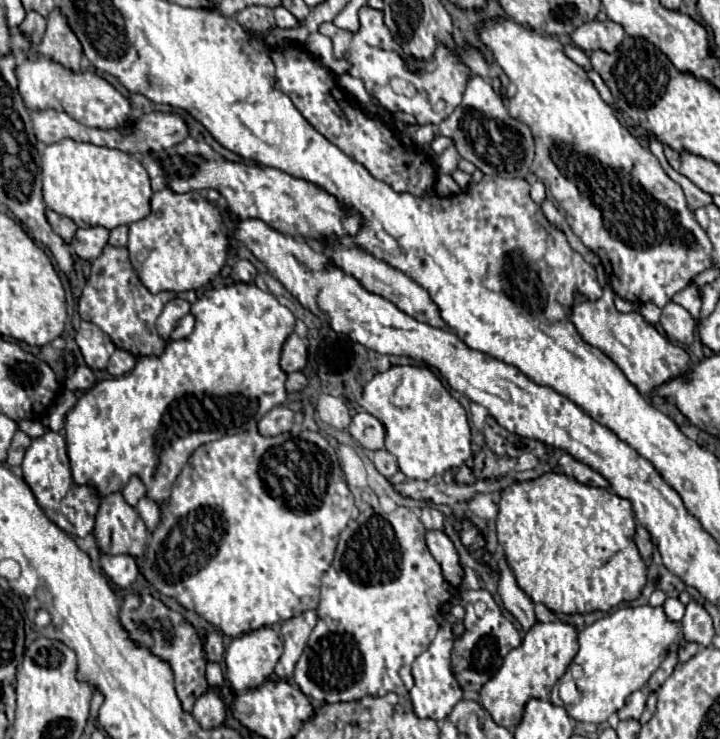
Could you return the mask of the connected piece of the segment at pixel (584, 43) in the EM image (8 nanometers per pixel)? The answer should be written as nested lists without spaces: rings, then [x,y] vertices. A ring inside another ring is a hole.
[[[586,21],[574,33],[570,35],[572,45],[580,47],[582,51],[594,51],[602,49],[606,53],[612,53],[618,47],[618,41],[622,41],[624,29],[614,21]]]

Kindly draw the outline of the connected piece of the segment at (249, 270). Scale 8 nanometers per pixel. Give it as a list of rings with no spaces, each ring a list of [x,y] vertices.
[[[238,259],[234,265],[232,265],[232,273],[230,277],[234,281],[242,281],[242,283],[252,283],[254,277],[256,277],[256,267],[246,261],[246,259]]]

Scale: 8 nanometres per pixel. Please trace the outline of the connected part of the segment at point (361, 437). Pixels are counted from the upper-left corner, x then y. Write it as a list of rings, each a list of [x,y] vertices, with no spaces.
[[[366,411],[356,413],[352,417],[350,435],[364,449],[376,451],[376,449],[382,449],[384,447],[384,425],[376,417],[372,417],[370,413],[366,413]]]

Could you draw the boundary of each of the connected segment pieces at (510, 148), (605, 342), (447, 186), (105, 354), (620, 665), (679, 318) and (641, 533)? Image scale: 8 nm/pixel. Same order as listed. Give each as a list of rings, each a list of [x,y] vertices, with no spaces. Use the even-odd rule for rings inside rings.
[[[472,77],[466,85],[462,103],[452,111],[452,115],[440,125],[406,125],[406,135],[414,145],[428,149],[436,135],[450,137],[462,159],[474,163],[484,175],[496,175],[504,179],[524,177],[534,159],[534,139],[526,125],[514,121],[508,115],[498,93],[482,77]]]
[[[606,287],[604,295],[596,301],[576,295],[574,305],[568,311],[568,319],[574,323],[586,343],[608,355],[622,369],[628,381],[660,407],[666,403],[658,401],[658,397],[650,393],[650,385],[658,385],[658,381],[666,381],[666,377],[678,377],[678,373],[686,373],[686,369],[690,369],[692,365],[688,353],[682,347],[670,343],[664,335],[660,335],[656,327],[650,325],[640,313],[620,313],[614,307],[614,291],[610,287]]]
[[[438,175],[438,183],[436,183],[436,191],[444,197],[450,197],[450,195],[456,195],[460,193],[462,189],[454,183],[454,179],[450,175]]]
[[[82,321],[76,331],[76,343],[90,369],[106,369],[110,355],[116,351],[114,343],[96,325]]]
[[[620,607],[608,617],[594,621],[578,633],[580,649],[574,657],[574,663],[584,669],[580,679],[574,679],[576,687],[582,693],[580,703],[564,705],[558,697],[558,687],[552,691],[552,703],[562,705],[570,717],[576,721],[588,723],[606,723],[606,719],[622,709],[626,697],[632,691],[642,689],[658,665],[666,659],[668,653],[680,649],[686,641],[682,635],[682,625],[668,621],[662,607]]]
[[[666,303],[662,307],[662,317],[660,317],[660,325],[664,327],[666,335],[682,345],[692,345],[694,343],[694,327],[696,327],[696,319],[682,307],[676,303]]]
[[[642,525],[636,527],[634,541],[636,541],[636,545],[638,545],[638,551],[640,551],[642,559],[644,559],[646,563],[650,563],[650,561],[652,561],[652,549],[654,549],[654,543],[652,543],[652,539],[650,539],[650,533],[648,533]]]

